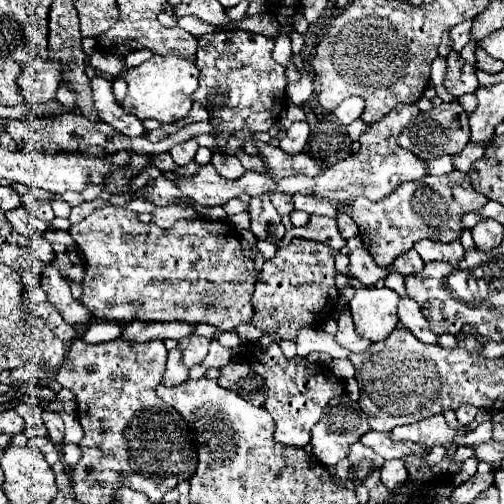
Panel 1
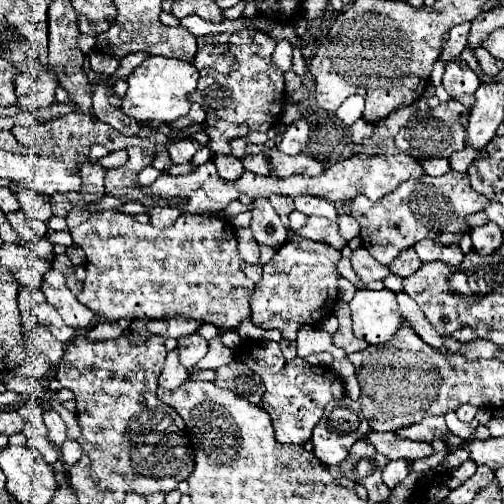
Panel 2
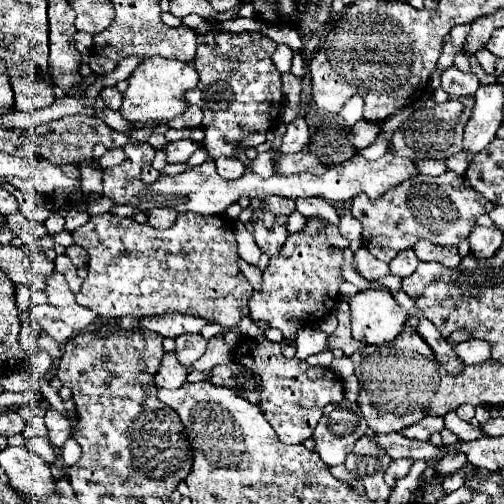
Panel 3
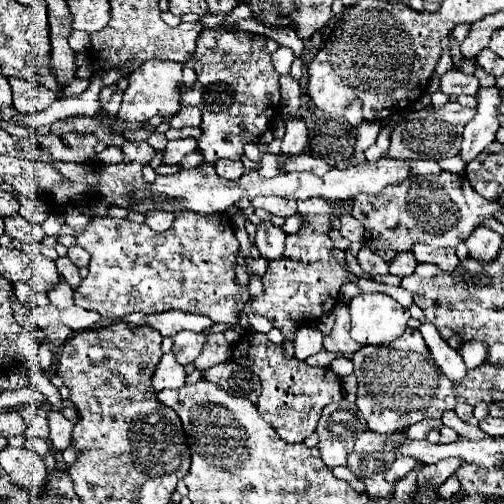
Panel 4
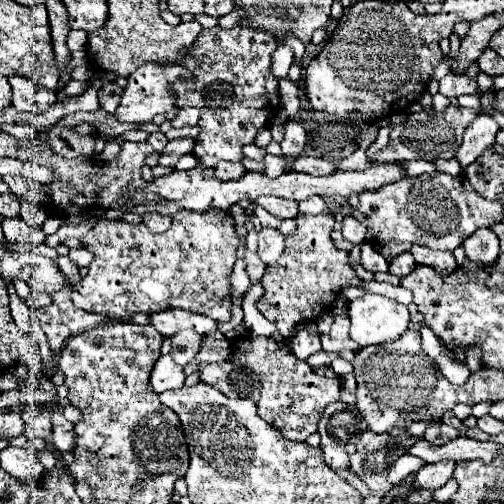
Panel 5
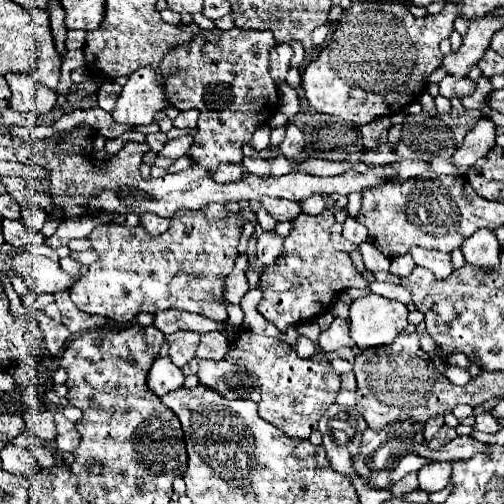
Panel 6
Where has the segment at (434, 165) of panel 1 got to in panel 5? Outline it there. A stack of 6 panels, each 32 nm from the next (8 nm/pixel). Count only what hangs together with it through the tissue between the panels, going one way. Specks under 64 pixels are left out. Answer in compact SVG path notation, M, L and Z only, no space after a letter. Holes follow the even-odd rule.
M416 160L416 162L400 162L404 168L406 176L420 176L420 174L432 174L434 164L432 162L424 162L424 160Z

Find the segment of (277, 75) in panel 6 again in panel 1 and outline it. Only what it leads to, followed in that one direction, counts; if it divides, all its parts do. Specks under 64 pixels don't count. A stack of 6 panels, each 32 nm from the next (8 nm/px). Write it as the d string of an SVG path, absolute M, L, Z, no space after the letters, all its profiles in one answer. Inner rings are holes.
M282 34L282 36L276 38L276 48L274 48L272 56L274 56L274 60L276 60L280 66L288 68L290 60L292 60L292 48L290 48L290 38L288 38L288 36Z

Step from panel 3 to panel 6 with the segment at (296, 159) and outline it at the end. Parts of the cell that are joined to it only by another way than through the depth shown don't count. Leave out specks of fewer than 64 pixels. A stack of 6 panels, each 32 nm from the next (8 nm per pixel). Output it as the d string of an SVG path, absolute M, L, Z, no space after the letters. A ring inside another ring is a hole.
M308 158L304 162L298 162L296 170L310 172L314 176L340 176L340 174L344 174L344 172L350 170L350 164L348 162L330 162L330 160Z

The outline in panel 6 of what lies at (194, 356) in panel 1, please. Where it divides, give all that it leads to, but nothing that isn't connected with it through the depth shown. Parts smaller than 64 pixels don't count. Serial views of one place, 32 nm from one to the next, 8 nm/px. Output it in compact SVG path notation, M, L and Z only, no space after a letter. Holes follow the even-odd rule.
M188 330L174 332L174 334L166 336L166 344L170 348L170 352L168 352L170 360L178 368L182 368L184 364L188 364L194 358L194 352L198 348L198 342L200 342L200 334L188 332Z

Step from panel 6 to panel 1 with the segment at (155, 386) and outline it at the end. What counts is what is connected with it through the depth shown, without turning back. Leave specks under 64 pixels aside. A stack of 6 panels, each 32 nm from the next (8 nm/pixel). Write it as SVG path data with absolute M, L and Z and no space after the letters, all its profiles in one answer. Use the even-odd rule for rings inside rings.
M174 348L174 350L168 352L166 372L164 372L160 384L166 386L166 388L172 388L172 386L178 386L186 380L188 380L188 368L184 368L184 364L180 360L180 348Z

